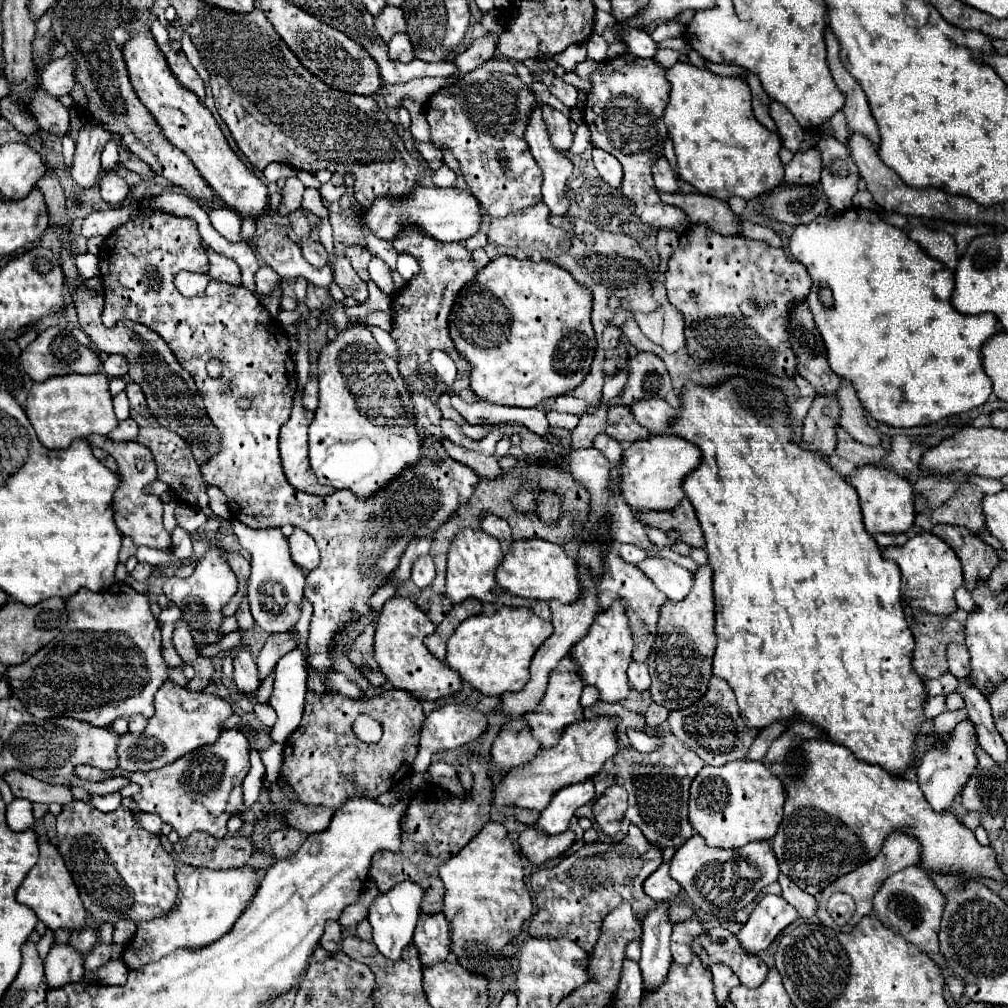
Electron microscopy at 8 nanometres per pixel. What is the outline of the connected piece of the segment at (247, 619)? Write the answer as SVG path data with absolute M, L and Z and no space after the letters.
M243 599L241 601L241 605L239 605L239 609L237 609L237 623L239 623L239 629L243 629L243 631L249 631L249 629L253 629L255 627L255 621L253 621L253 617L251 617L251 611L249 603L247 603L247 599Z

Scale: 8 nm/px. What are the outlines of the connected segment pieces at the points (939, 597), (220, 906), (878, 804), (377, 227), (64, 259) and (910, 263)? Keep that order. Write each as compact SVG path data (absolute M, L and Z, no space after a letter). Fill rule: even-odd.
M927 531L911 537L903 547L885 547L883 557L891 559L899 565L903 575L903 597L911 607L925 609L933 615L951 615L955 613L955 589L963 585L961 561L955 551L937 535L929 535Z
M181 865L177 869L177 881L179 881L177 905L165 917L141 923L137 927L133 941L125 945L121 959L129 969L139 969L141 965L163 959L165 955L173 953L177 947L195 949L217 941L219 937L231 931L233 923L241 917L245 907L251 903L261 877L263 877L261 869L255 867L217 871L207 867Z
M801 739L799 745L793 749L793 755L789 755L781 761L775 761L769 765L771 773L777 775L785 789L787 789L787 801L785 801L785 813L779 827L779 833L773 839L773 851L779 861L779 869L791 877L803 891L817 895L821 893L833 879L839 879L841 875L857 869L859 865L873 859L883 839L893 829L907 827L919 841L921 841L921 863L923 867L931 871L941 873L959 873L965 879L977 879L977 877L991 877L991 879L1003 879L995 851L991 847L979 845L973 831L969 831L957 817L949 811L935 813L931 805L925 801L923 791L915 781L909 781L899 775L891 775L883 771L883 767L865 763L857 759L847 747L837 745L827 739ZM789 757L797 757L799 765L789 763Z
M417 187L417 191L413 191L407 199L401 199L401 201L389 199L389 197L377 199L373 203L373 207L367 211L365 223L377 237L387 239L387 241L395 239L403 225L417 225L433 239L441 239L443 243L449 243L449 241L465 241L471 235L475 235L477 231L481 231L483 217L485 217L485 211L481 211L477 197L465 189L459 189L459 187L449 187L449 189Z
M47 163L47 171L41 177L41 181L37 181L37 189L43 193L45 197L45 205L49 211L49 221L53 223L55 231L61 235L61 265L63 265L63 273L67 279L67 287L71 293L71 301L73 307L77 311L77 319L81 329L89 335L89 339L95 343L95 347L103 353L119 353L125 355L129 361L129 377L143 389L145 397L147 397L147 405L149 411L161 421L161 425L165 425L171 431L177 431L191 447L197 463L205 463L209 461L215 451L217 451L217 443L219 443L219 433L217 427L211 423L211 419L205 413L203 407L203 399L193 383L193 377L177 363L177 357L173 355L173 351L169 351L169 345L155 333L149 331L149 327L141 325L141 323L129 323L129 321L121 321L115 327L105 327L101 323L101 311L103 311L103 295L97 291L87 289L87 279L79 275L79 269L75 265L75 255L77 255L77 243L75 243L75 233L71 227L63 225L69 217L67 217L67 205L65 205L65 189L59 183L59 175L55 171L55 167L51 167Z
M851 207L843 213L833 215L831 219L821 215L815 221L811 221L809 225L797 225L793 235L791 235L791 245L789 245L793 257L797 261L801 261L813 281L813 291L808 296L807 302L809 303L813 319L817 325L825 347L827 347L827 361L829 367L845 379L851 379L855 389L857 389L857 397L863 403L863 407L873 415L873 419L893 425L893 427L917 427L917 425L931 425L937 423L949 415L957 415L957 413L965 413L971 411L979 405L983 405L989 395L991 395L991 379L985 375L983 363L981 363L981 347L987 339L991 339L997 333L997 317L995 315L987 315L987 317L971 317L971 315L961 315L959 311L953 309L951 305L951 291L953 291L953 273L937 259L929 259L929 255L925 255L925 251L921 251L917 247L917 243L913 243L913 239L909 239L909 235L899 229L889 225L887 221L883 221L875 211L869 209L861 209L861 207ZM821 287L829 287L833 293L833 305L825 307L819 300L821 295Z

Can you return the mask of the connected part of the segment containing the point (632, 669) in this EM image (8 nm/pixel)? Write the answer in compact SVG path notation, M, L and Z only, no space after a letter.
M631 661L627 675L629 675L631 687L635 687L637 691L647 691L647 689L649 689L651 679L649 679L649 671L647 671L647 665L645 665L645 663Z

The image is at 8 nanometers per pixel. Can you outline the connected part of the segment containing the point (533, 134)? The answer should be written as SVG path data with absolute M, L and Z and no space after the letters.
M533 109L529 119L529 127L525 131L525 141L543 171L543 201L547 203L551 215L565 217L569 211L569 197L567 197L567 179L573 171L573 163L567 155L553 149L549 141L547 127L541 117L541 109Z

